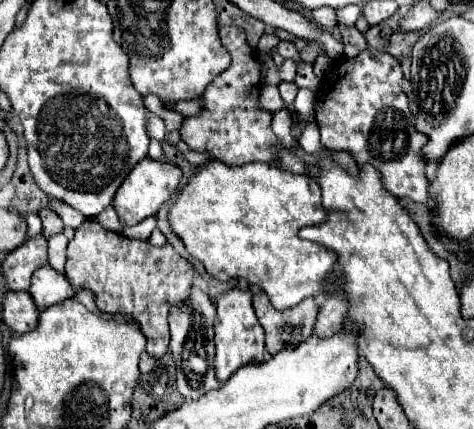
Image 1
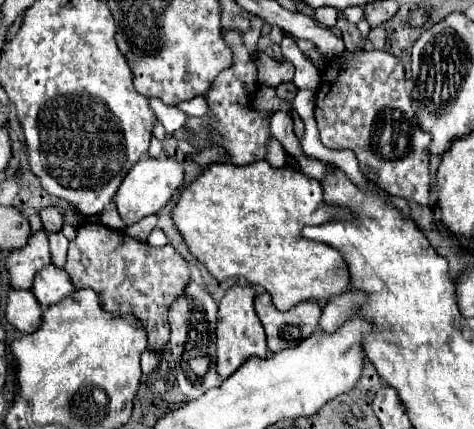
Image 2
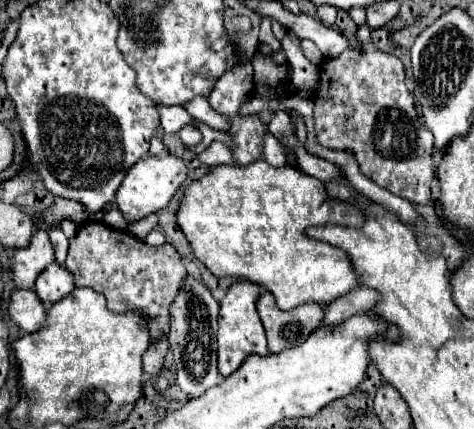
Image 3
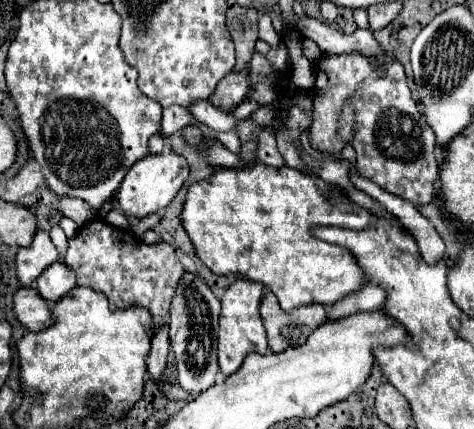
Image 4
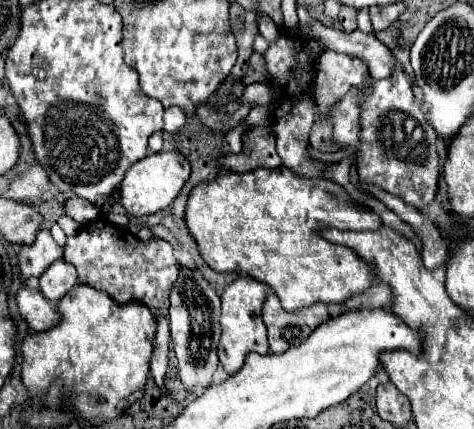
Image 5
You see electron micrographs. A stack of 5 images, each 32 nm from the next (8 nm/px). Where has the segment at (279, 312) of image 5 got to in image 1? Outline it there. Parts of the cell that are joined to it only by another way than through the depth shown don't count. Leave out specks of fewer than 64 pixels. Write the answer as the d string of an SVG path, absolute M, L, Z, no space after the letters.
M264 292L254 296L254 310L256 316L266 332L266 350L270 354L278 354L280 350L294 348L296 344L304 342L308 336L312 336L318 306L314 298L302 300L298 306L288 308L284 312L278 312L268 296Z

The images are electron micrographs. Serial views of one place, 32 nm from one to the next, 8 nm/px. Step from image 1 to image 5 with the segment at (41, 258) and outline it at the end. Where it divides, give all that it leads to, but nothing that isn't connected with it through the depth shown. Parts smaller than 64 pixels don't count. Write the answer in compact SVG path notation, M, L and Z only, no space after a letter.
M40 230L36 240L28 246L22 246L18 260L20 272L24 278L40 276L52 262L62 258L62 248L54 242L50 230Z

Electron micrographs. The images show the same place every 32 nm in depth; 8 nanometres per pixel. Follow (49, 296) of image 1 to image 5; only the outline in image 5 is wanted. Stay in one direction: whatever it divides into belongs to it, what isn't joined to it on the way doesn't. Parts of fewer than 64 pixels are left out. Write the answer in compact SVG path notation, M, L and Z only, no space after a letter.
M56 260L56 264L52 264L40 276L40 292L44 292L44 296L50 302L58 302L60 298L64 298L68 294L68 290L76 282L78 282L76 268L72 268L72 264L64 262L64 260Z

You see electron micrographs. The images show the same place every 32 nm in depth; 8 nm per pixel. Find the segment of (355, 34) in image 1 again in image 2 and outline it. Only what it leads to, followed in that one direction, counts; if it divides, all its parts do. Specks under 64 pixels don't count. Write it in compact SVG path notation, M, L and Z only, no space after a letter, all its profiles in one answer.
M338 14L338 22L336 22L338 30L342 30L342 36L344 36L344 42L346 42L346 50L362 50L364 48L364 42L360 40L360 34L358 34L358 28L356 24L348 22L344 18L344 14Z

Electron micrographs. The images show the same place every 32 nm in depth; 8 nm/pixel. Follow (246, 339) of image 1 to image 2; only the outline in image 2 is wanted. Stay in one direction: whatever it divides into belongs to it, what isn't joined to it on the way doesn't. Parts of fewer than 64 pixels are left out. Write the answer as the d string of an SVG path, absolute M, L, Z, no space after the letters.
M234 284L224 298L218 302L218 326L216 326L216 348L218 348L218 358L216 358L216 368L220 378L228 378L234 374L250 356L268 356L268 346L266 346L266 334L264 328L258 320L258 314L254 310L254 298L256 290L252 284Z

